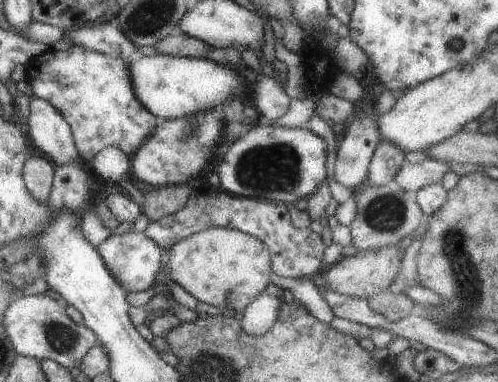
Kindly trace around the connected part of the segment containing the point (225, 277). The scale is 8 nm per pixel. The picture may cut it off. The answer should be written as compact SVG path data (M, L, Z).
M217 226L189 235L167 247L165 267L173 282L193 295L203 308L238 316L269 286L271 255L262 241L247 233Z

